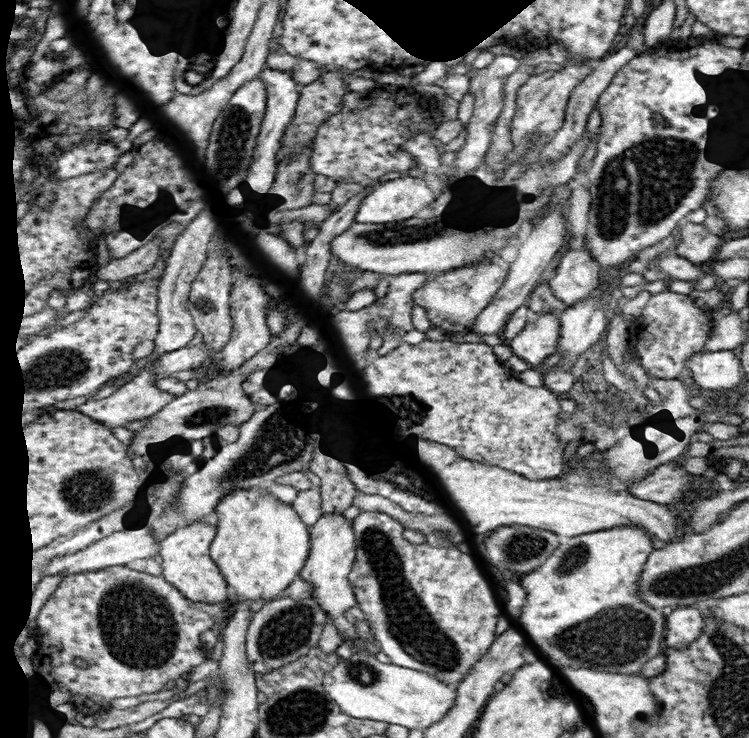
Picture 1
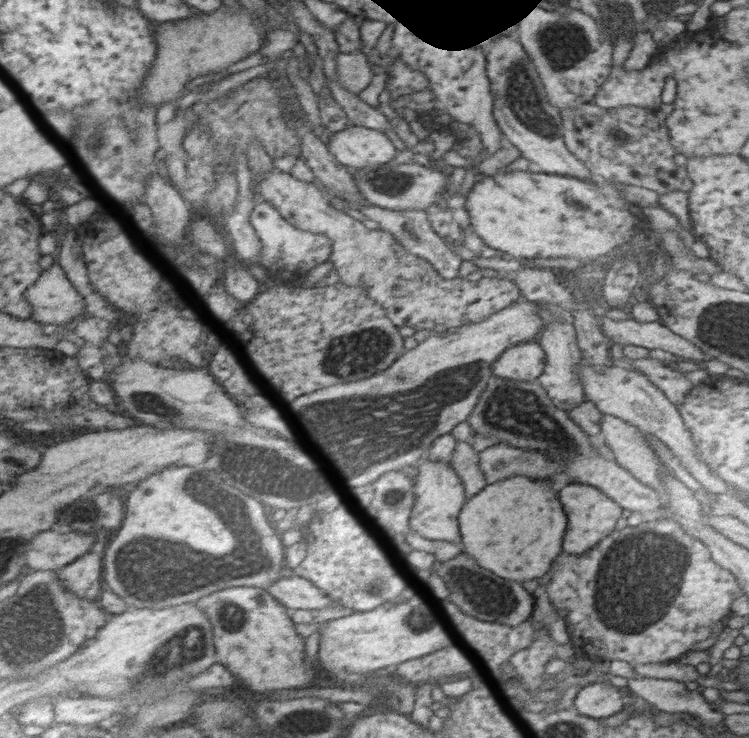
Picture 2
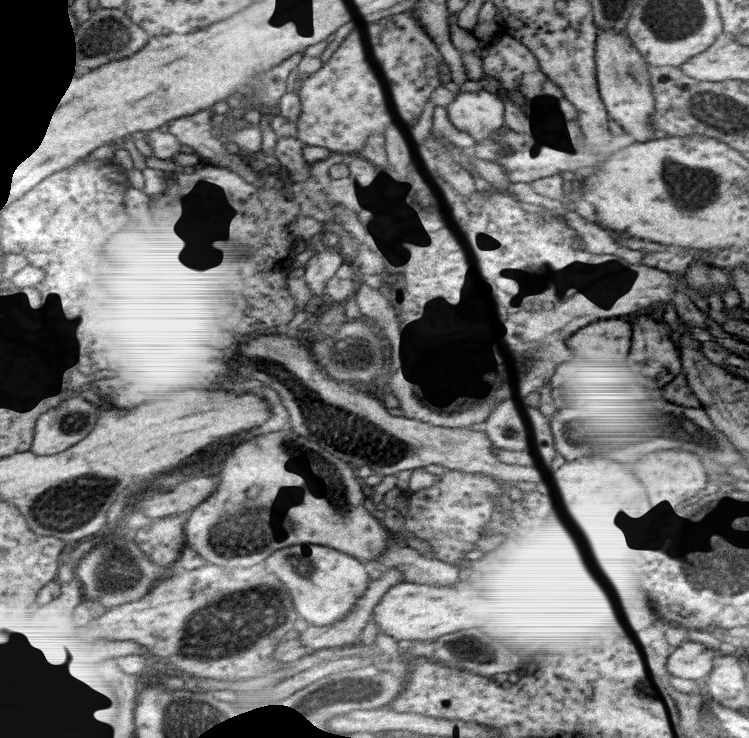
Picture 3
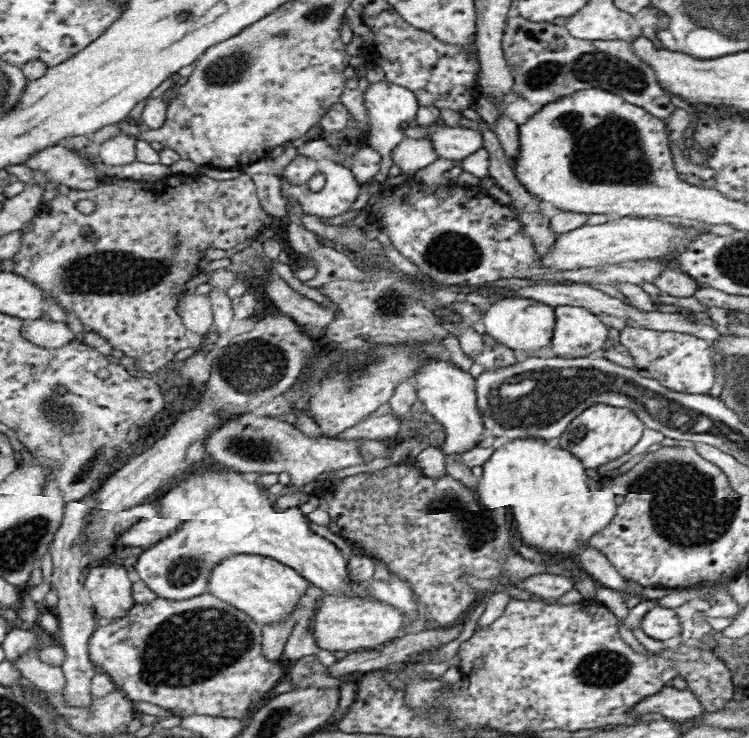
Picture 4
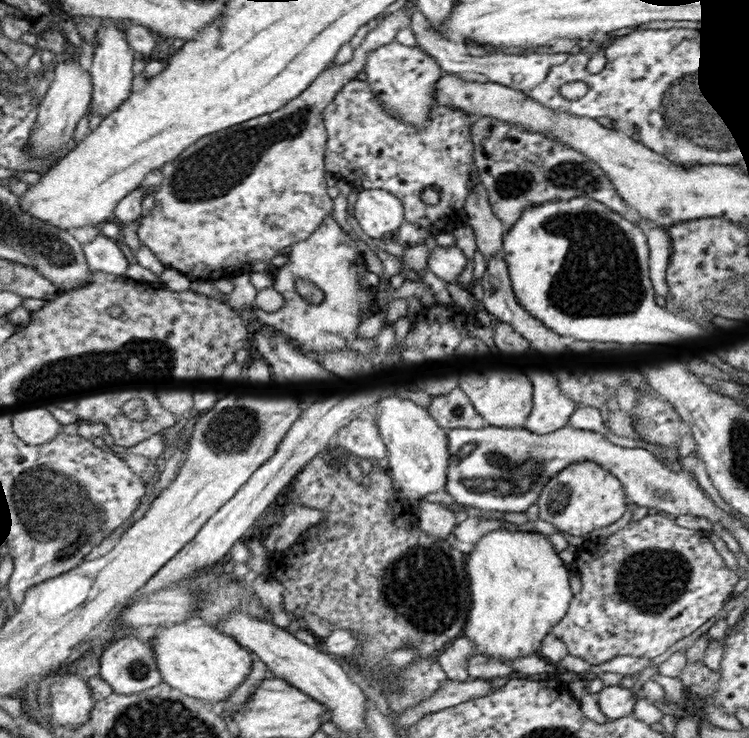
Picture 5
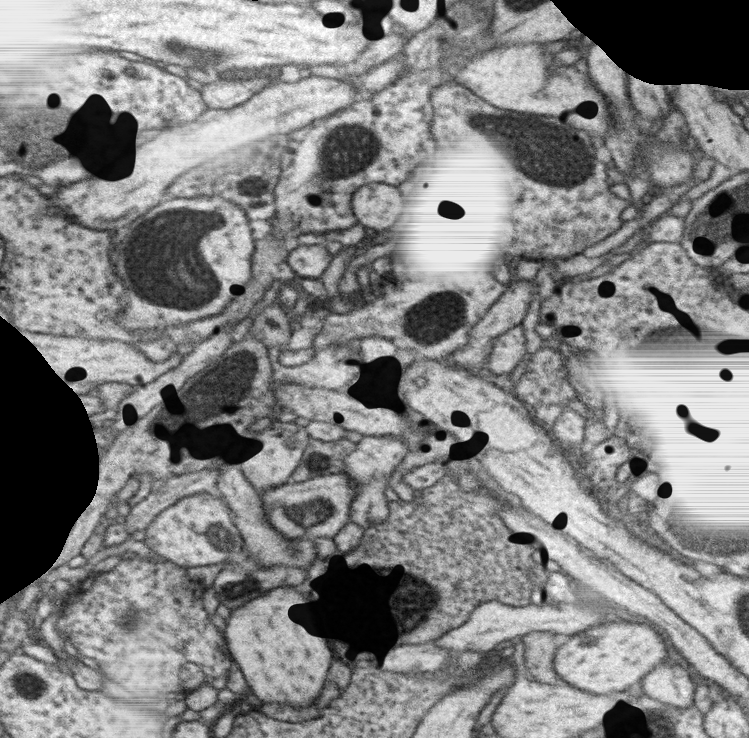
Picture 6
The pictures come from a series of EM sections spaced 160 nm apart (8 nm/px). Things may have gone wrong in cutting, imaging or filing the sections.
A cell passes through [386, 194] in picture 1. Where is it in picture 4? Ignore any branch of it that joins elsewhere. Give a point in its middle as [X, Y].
[387, 105]

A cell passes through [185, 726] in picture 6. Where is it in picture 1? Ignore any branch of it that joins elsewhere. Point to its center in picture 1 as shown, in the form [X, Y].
[172, 735]

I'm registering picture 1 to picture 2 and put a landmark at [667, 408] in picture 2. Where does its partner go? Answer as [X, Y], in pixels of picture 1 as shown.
[121, 447]

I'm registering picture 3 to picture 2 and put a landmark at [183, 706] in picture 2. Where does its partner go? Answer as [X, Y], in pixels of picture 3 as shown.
[260, 661]

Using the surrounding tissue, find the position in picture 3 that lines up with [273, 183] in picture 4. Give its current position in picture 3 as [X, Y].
[398, 171]

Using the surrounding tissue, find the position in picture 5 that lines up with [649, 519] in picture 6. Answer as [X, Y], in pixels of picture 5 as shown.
[133, 510]

